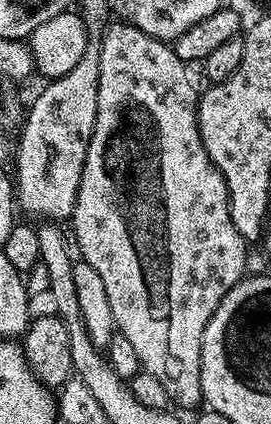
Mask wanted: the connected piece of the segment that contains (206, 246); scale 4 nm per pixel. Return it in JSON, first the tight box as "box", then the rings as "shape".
{"box":[71,21,247,407],"shape":[[[113,21],[109,27],[109,32],[99,39],[101,48],[99,49],[99,97],[97,98],[97,112],[95,113],[95,129],[89,138],[87,145],[87,157],[83,161],[83,173],[79,181],[79,191],[77,200],[75,201],[75,209],[71,216],[71,224],[73,223],[73,231],[71,227],[72,238],[77,240],[79,249],[82,250],[82,260],[87,265],[91,265],[91,269],[95,269],[95,273],[99,273],[99,277],[103,281],[104,287],[107,289],[107,301],[111,304],[111,317],[113,318],[114,328],[123,336],[127,337],[127,341],[131,341],[131,345],[135,349],[135,353],[139,353],[139,361],[143,370],[151,373],[151,377],[156,377],[167,393],[170,404],[178,403],[181,407],[193,407],[196,403],[202,402],[201,398],[201,342],[203,341],[203,333],[207,321],[211,321],[211,317],[215,313],[215,309],[219,309],[219,301],[223,301],[223,297],[227,297],[227,293],[241,279],[246,278],[245,256],[247,254],[247,244],[245,239],[239,233],[239,229],[235,229],[235,221],[231,221],[231,209],[229,208],[229,194],[227,193],[227,185],[225,179],[219,173],[219,169],[211,161],[211,157],[207,153],[207,149],[201,140],[201,134],[197,128],[197,100],[199,98],[199,87],[193,84],[193,79],[189,76],[190,68],[182,59],[173,52],[172,46],[166,40],[156,39],[147,33],[143,33],[143,29],[139,29],[135,25],[124,21]]]}

